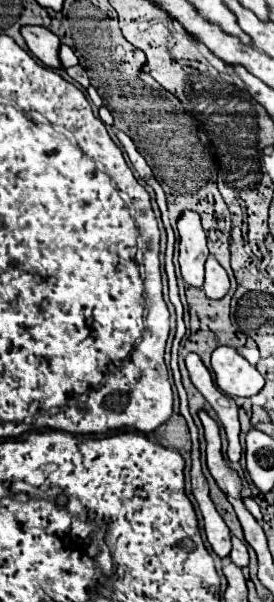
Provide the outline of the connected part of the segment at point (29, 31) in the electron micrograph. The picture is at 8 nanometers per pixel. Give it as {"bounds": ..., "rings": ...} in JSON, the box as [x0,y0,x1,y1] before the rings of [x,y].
{"bounds":[20,25,60,69],"rings":[[[26,25],[20,29],[30,53],[34,57],[38,57],[44,65],[58,69],[60,61],[58,61],[58,47],[60,47],[60,39],[44,29],[44,27],[34,27],[34,25]]]}

